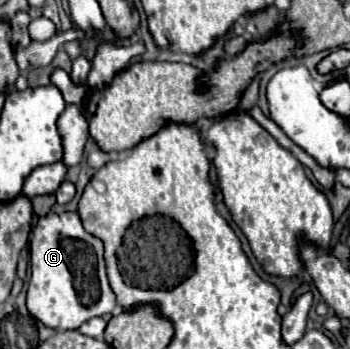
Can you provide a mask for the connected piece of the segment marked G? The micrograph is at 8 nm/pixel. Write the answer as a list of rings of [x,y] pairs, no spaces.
[[[76,212],[64,214],[48,214],[38,220],[32,228],[30,236],[30,282],[28,282],[28,310],[30,314],[50,328],[60,330],[76,330],[80,324],[94,316],[104,316],[114,310],[116,296],[108,284],[106,276],[106,262],[104,262],[104,248],[102,240],[88,234],[80,222]]]

